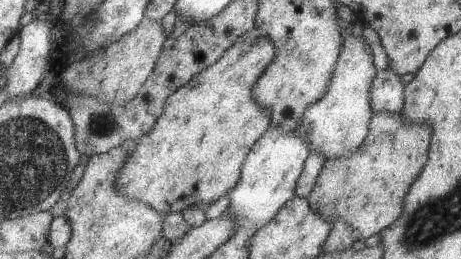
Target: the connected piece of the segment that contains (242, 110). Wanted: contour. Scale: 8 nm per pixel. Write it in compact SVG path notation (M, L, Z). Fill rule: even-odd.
M255 28L240 37L220 61L198 73L186 85L178 87L168 97L164 116L160 117L153 131L138 141L136 151L131 153L120 171L116 179L118 193L130 199L144 201L166 215L182 213L188 207L198 206L204 209L224 195L229 195L239 185L248 155L260 137L270 129L272 113L256 101L253 90L275 58L276 45L270 41L270 37Z

